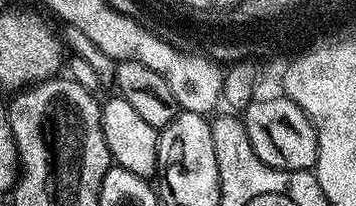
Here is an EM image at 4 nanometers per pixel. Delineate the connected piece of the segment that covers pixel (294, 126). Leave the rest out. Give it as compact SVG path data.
M284 96L260 98L250 102L243 111L245 131L255 156L271 168L313 170L317 164L317 133L303 108Z

